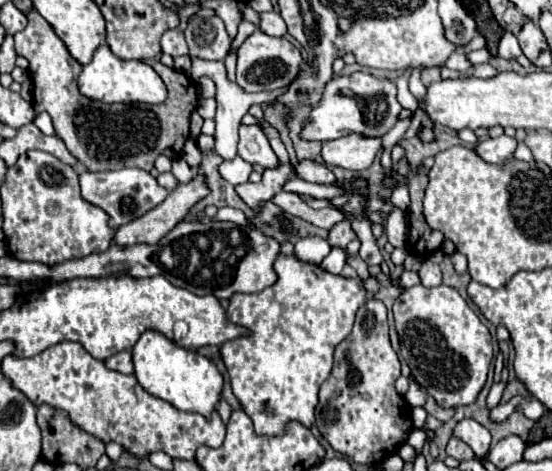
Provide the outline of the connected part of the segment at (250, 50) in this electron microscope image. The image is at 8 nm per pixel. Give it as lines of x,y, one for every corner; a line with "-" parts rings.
255,29
255,33
249,35
237,51
237,85
245,93
283,89
297,75
301,61
303,59
301,59
299,49
291,45
285,37
271,37
263,33
261,29

